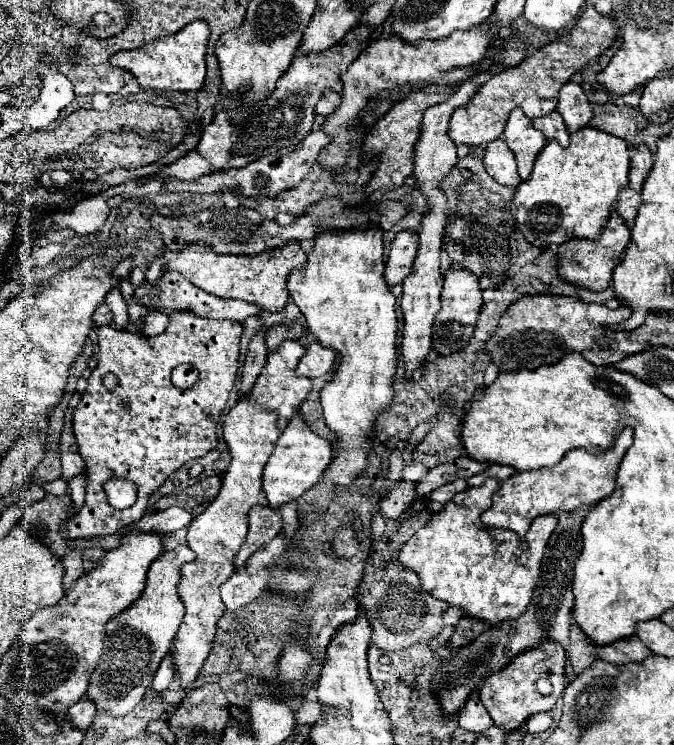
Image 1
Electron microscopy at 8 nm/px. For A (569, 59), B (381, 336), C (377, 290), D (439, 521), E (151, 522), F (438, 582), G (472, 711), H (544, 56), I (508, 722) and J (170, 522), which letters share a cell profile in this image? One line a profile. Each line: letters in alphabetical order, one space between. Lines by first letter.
A H
B C
D F
E J
G
I

